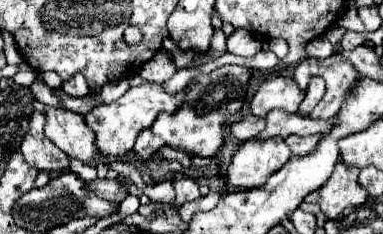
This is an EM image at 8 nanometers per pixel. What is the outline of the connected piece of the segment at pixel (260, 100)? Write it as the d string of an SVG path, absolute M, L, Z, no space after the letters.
M272 77L258 87L254 99L250 101L250 113L258 117L266 117L268 111L272 109L284 109L288 113L296 113L304 95L306 95L304 89L300 89L294 79Z

